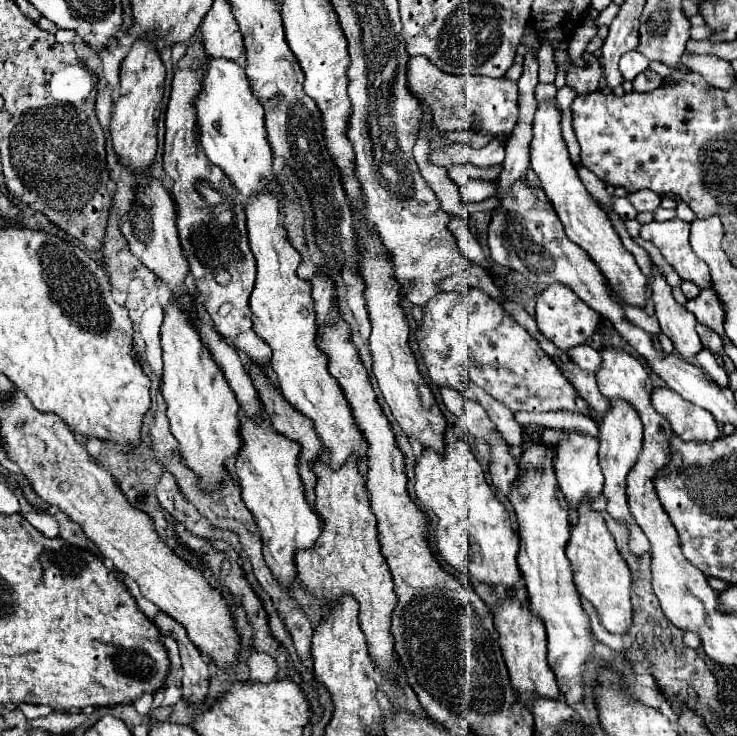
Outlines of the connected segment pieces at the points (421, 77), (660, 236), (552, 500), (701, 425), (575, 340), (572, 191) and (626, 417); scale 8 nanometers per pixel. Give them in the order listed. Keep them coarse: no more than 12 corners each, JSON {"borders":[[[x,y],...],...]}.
{"borders":[[[409,58],[409,90],[437,132],[505,144],[517,124],[517,82],[453,76]],[[681,218],[645,224],[639,234],[683,280],[705,288],[709,268],[689,246]],[[525,436],[509,500],[529,610],[565,702],[583,706],[589,616],[565,556],[553,450]],[[667,386],[651,402],[681,440],[715,442],[719,426],[707,410]],[[569,286],[537,298],[539,330],[567,352],[585,344],[601,316]],[[555,100],[535,112],[531,168],[569,240],[627,304],[647,278],[569,160]],[[611,402],[599,426],[607,512],[633,526],[627,472],[643,444],[639,414]]]}

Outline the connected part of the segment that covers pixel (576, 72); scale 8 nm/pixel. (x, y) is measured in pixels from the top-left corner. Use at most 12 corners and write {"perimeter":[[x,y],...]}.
{"perimeter":[[583,54],[585,66],[567,70],[567,84],[579,94],[595,92],[603,76],[593,54]]}

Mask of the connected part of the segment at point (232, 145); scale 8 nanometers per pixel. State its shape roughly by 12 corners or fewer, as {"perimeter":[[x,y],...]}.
{"perimeter":[[207,56],[193,98],[207,158],[245,196],[273,178],[263,106]]}

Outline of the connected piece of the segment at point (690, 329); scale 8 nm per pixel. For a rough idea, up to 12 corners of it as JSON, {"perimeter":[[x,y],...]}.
{"perimeter":[[657,270],[651,300],[661,331],[683,358],[695,358],[703,344],[697,320],[671,296]]}

